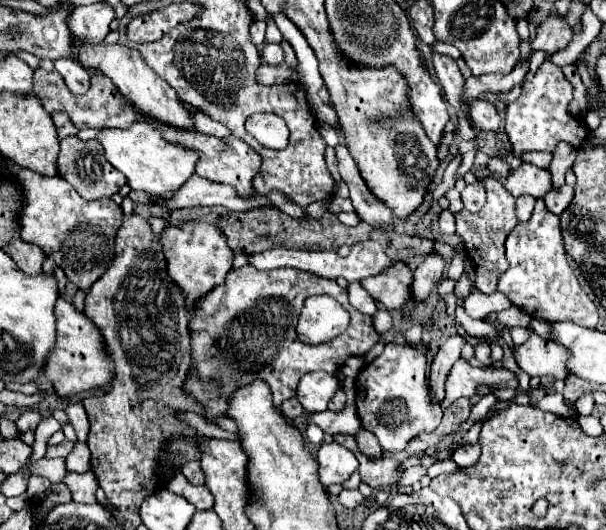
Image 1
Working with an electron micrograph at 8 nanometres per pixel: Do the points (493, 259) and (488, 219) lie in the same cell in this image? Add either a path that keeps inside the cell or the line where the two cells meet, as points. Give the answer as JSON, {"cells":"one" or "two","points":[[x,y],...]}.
{"cells":"one","points":[[485,239]]}

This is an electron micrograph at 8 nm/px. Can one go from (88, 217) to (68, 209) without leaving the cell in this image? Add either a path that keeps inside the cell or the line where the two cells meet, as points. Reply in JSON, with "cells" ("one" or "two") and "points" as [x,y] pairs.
{"cells":"one","points":[[77,210]]}

